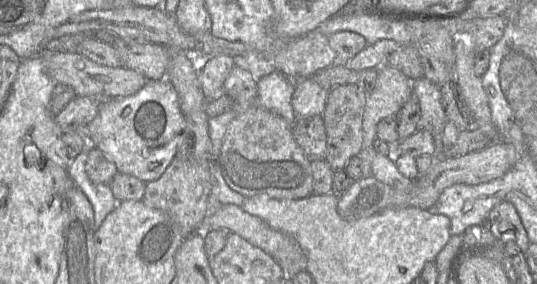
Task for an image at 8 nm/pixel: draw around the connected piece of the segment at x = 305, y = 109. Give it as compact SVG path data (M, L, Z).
M311 78L296 81L292 97L292 107L296 118L322 115L329 91Z

